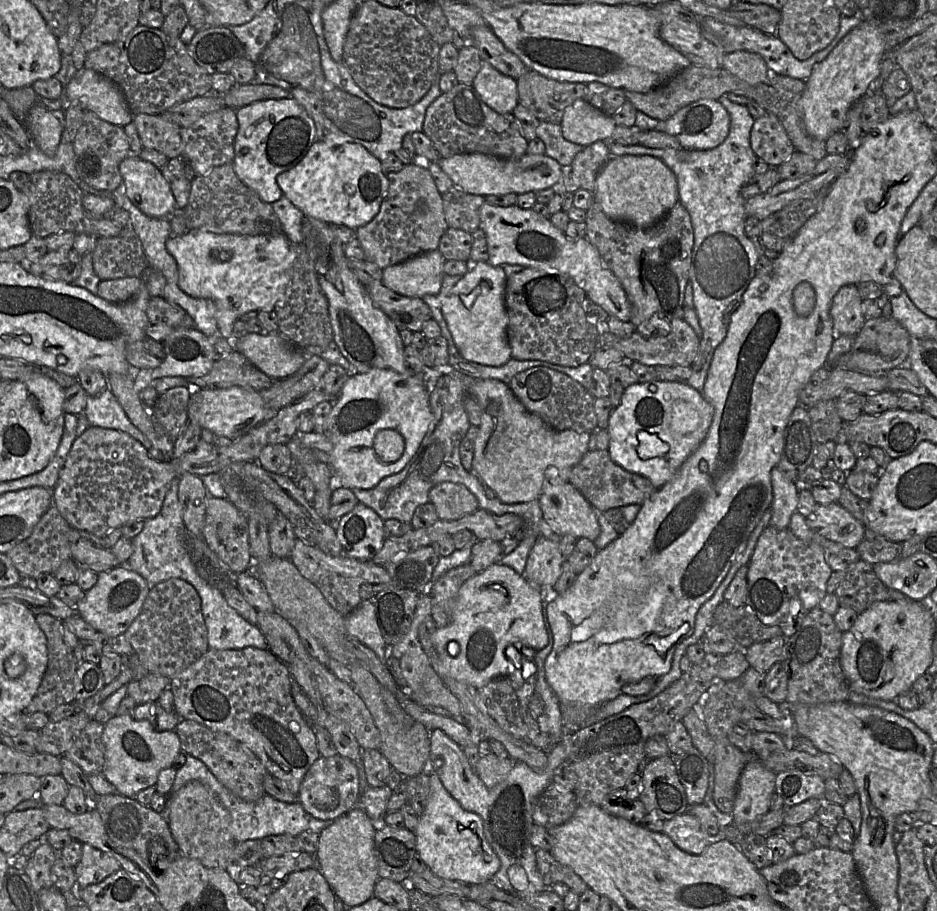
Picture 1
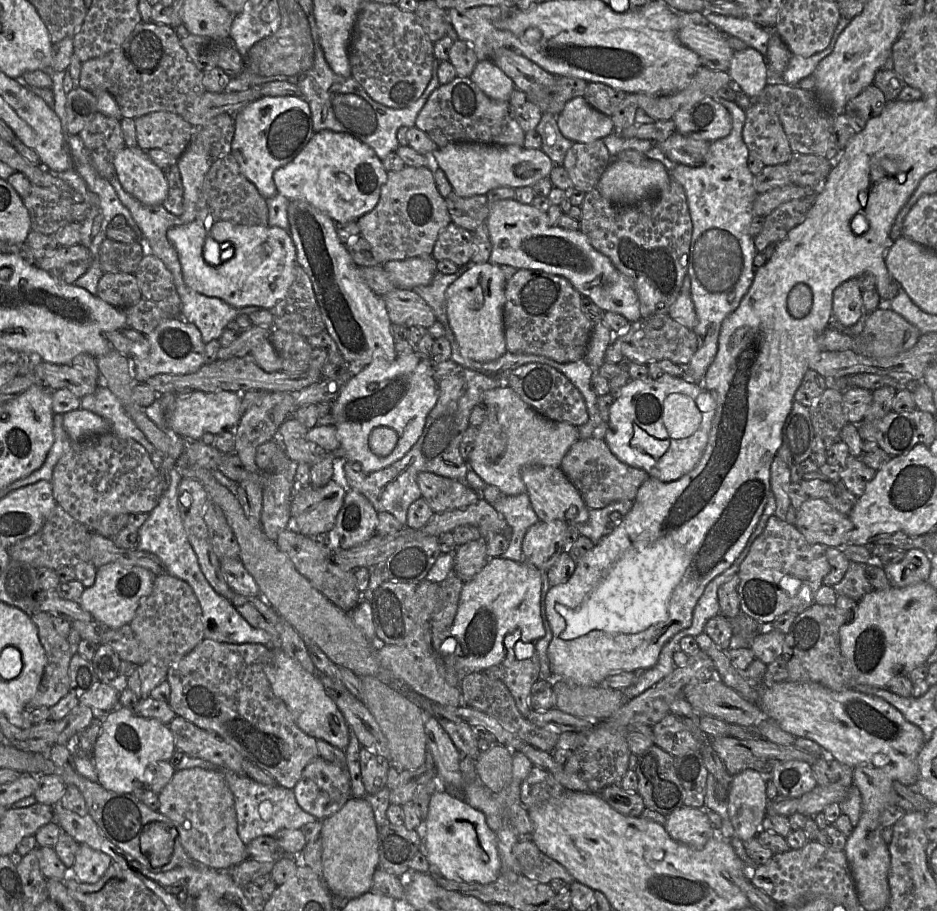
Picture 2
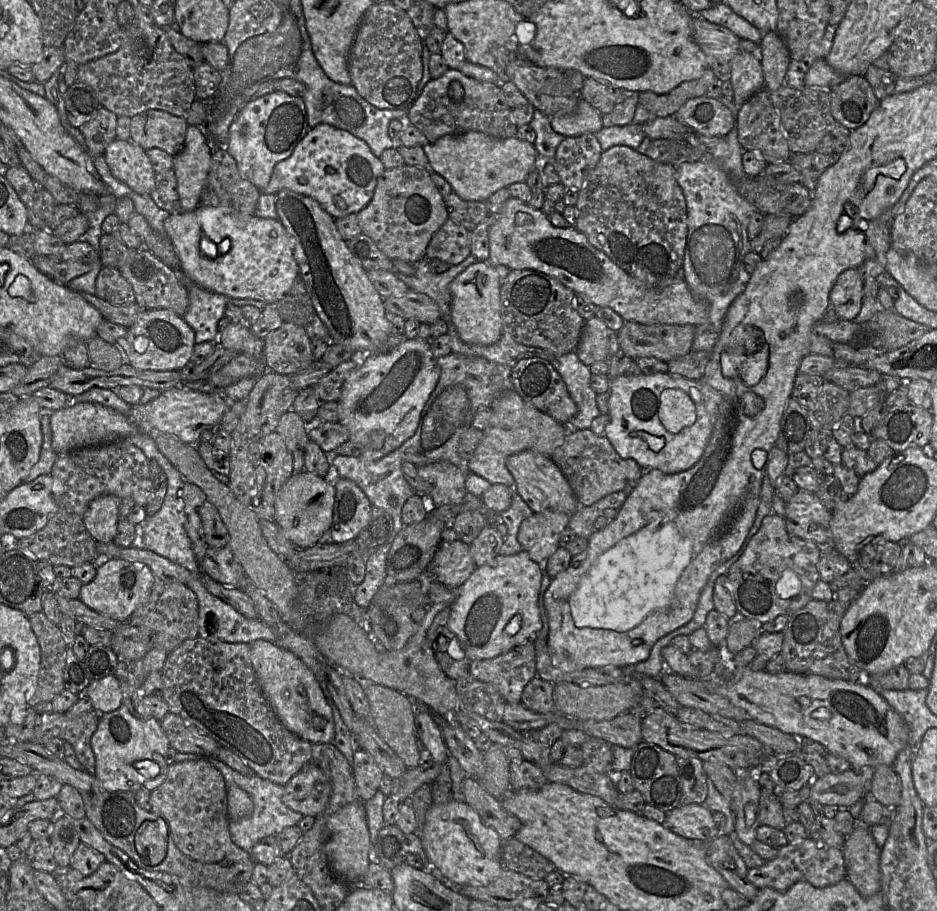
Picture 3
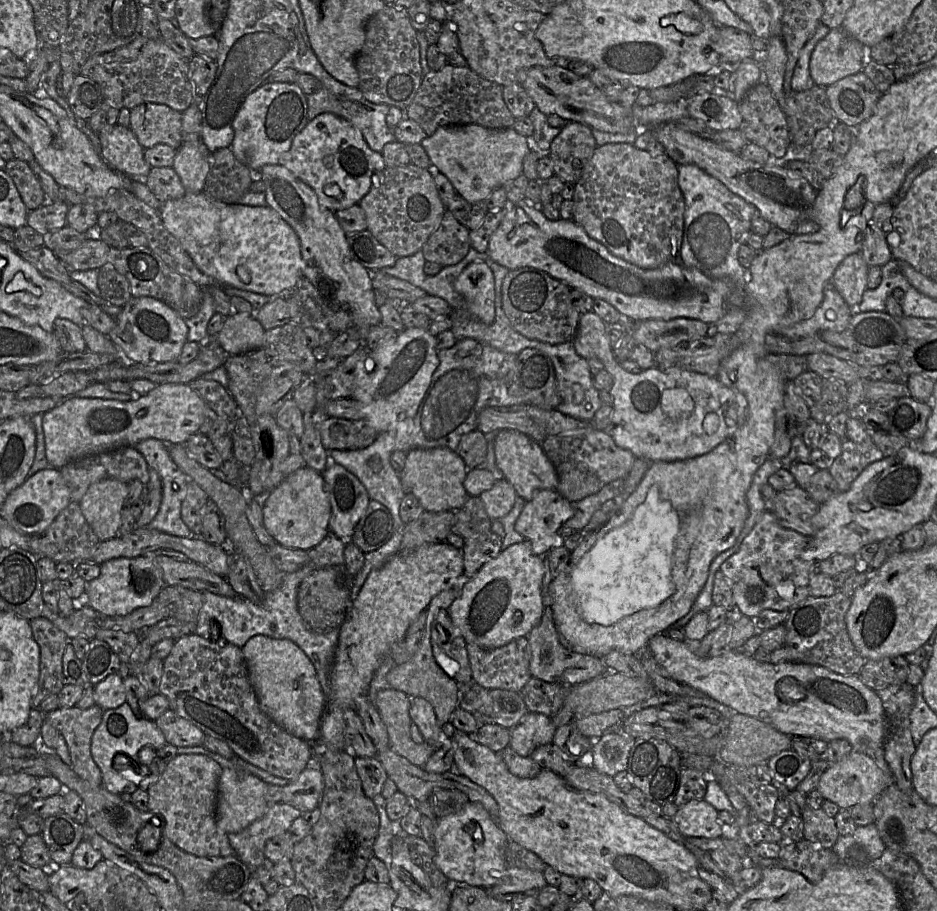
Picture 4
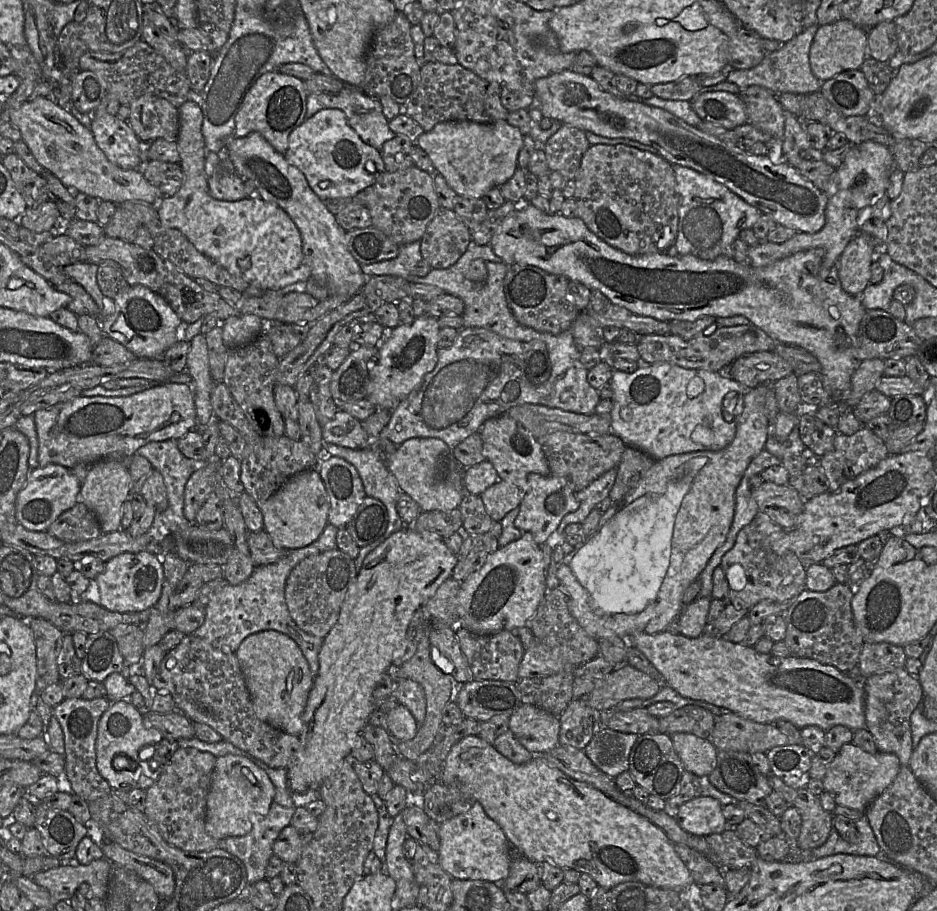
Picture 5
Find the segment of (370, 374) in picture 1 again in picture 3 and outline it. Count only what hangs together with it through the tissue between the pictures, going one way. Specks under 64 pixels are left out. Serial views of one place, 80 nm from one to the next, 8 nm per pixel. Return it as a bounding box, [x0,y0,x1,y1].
[339,337,440,460]

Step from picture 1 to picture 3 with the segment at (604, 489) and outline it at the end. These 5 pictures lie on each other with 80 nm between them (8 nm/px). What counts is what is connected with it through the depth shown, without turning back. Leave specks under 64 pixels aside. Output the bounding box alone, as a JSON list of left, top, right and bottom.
[550,426,644,506]

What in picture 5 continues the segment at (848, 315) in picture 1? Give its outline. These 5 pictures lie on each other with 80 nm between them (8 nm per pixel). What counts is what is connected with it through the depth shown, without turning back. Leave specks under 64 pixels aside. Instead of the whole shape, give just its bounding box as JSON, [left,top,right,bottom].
[838,231,876,297]

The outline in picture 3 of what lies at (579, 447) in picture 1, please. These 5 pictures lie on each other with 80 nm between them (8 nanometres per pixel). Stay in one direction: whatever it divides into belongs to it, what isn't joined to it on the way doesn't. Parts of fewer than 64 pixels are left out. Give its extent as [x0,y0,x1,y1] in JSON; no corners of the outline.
[467,389,568,489]

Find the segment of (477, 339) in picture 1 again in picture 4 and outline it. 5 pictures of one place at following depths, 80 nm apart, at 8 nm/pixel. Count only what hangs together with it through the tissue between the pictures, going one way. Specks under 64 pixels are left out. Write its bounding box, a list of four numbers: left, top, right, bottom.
[454,261,495,324]

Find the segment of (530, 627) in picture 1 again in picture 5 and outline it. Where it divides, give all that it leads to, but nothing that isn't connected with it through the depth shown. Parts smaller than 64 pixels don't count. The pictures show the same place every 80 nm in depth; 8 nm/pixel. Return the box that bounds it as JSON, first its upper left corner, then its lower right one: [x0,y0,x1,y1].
[457,532,547,634]

